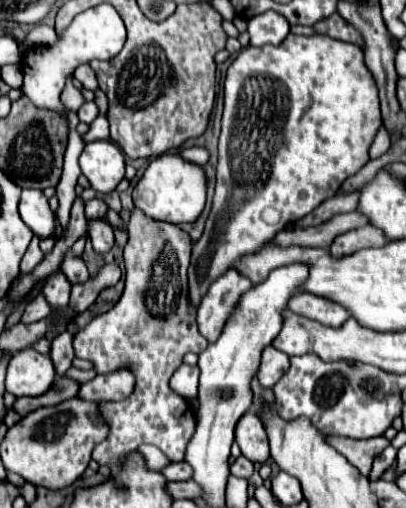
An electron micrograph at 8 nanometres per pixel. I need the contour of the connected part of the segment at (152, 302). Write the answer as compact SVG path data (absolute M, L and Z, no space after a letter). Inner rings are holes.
M140 209L132 211L130 221L128 221L128 231L130 231L130 239L124 249L126 287L120 301L108 313L96 315L84 329L80 329L74 335L76 357L88 359L94 365L96 373L114 373L120 369L130 369L136 377L136 385L130 397L118 403L98 403L98 411L102 419L106 421L110 433L102 443L94 447L92 459L98 465L110 467L112 471L118 471L120 459L136 451L142 443L156 445L170 461L184 459L186 443L190 441L196 427L196 415L186 403L186 399L170 389L170 377L182 365L182 357L186 353L190 351L200 353L208 345L208 341L198 331L196 309L192 307L190 295L188 295L188 267L190 267L190 255L192 255L192 247L190 247L192 241L188 233L184 233L176 225L148 219Z

